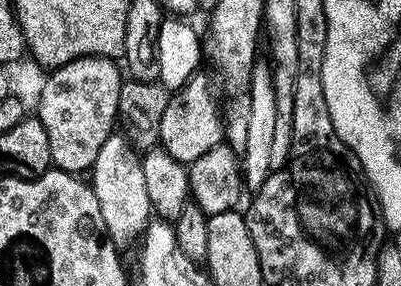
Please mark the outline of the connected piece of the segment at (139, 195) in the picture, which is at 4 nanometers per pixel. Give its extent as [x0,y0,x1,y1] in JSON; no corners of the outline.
[92,133,154,249]

